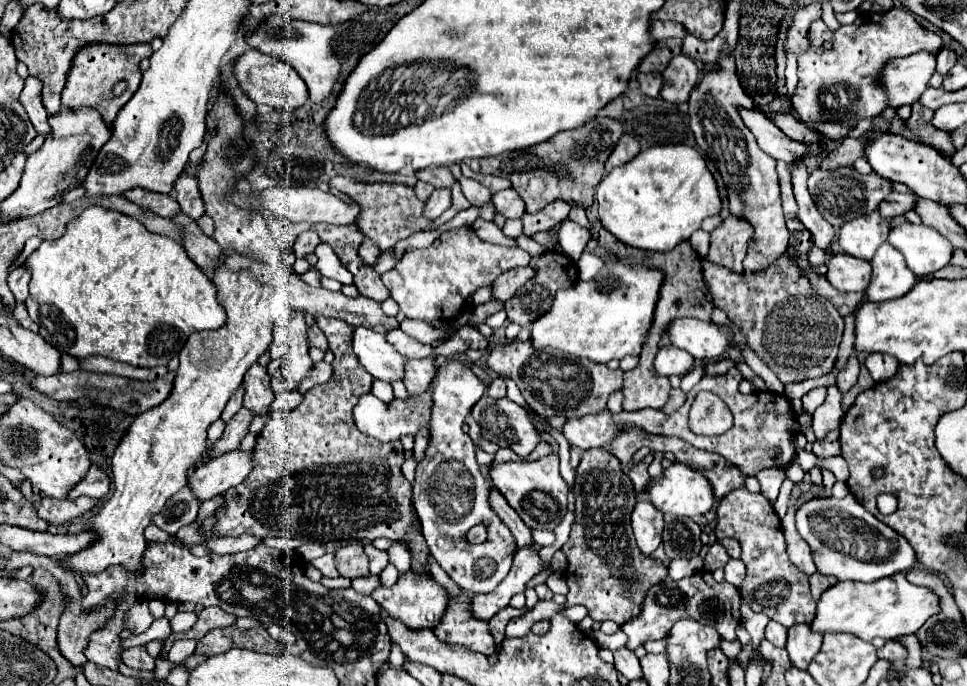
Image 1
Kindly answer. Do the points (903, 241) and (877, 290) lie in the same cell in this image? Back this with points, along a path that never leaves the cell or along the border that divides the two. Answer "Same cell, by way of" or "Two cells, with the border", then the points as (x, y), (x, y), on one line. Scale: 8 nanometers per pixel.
Two cells, with the border (887, 240), (896, 249), (898, 249), (898, 251), (905, 257), (906, 265), (910, 268), (910, 271), (912, 271), (912, 273), (916, 275), (918, 279)

